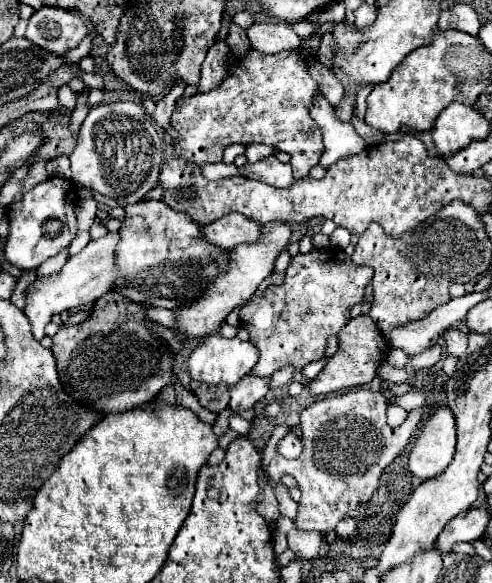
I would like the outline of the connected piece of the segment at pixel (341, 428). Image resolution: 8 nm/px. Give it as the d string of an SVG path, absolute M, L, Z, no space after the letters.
M370 389L326 397L304 409L300 415L300 427L304 433L302 455L292 461L276 455L268 463L268 473L278 473L278 477L288 473L298 481L302 499L298 503L296 527L326 535L335 529L342 517L352 515L360 519L364 515L370 497L378 488L382 471L392 463L392 459L402 455L422 419L422 409L414 409L408 413L404 425L394 429L386 423L386 409L388 399Z

